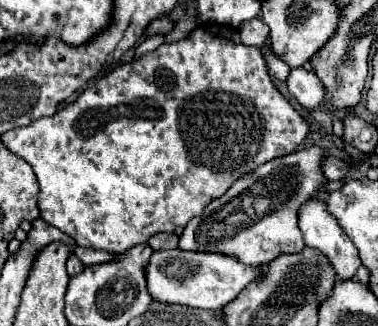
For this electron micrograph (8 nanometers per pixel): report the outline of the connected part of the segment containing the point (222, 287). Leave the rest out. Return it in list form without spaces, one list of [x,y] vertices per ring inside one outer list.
[[[159,250],[151,254],[147,264],[147,292],[157,302],[183,304],[203,310],[221,310],[225,304],[237,298],[237,294],[259,278],[259,268],[245,266],[231,256],[223,254],[199,254],[183,250]]]

